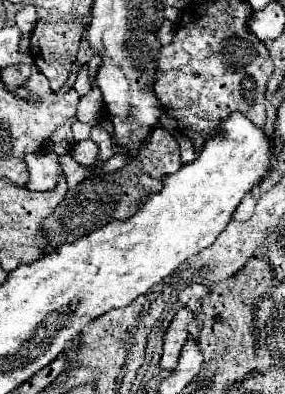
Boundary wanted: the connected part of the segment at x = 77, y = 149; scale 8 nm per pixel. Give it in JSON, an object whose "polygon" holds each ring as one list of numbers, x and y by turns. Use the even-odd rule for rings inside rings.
{"polygon":[[84,140,84,142,76,142,70,150,72,158,82,164,82,166,92,166,98,160,98,146,92,140]]}

